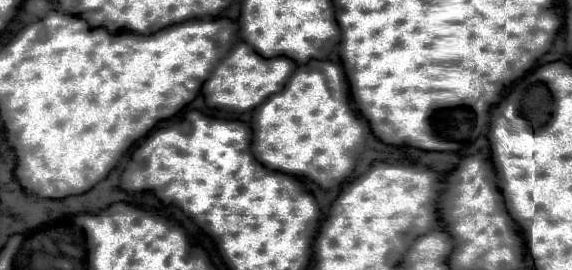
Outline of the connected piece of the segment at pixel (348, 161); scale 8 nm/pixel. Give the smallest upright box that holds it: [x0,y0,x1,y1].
[253,60,367,190]

